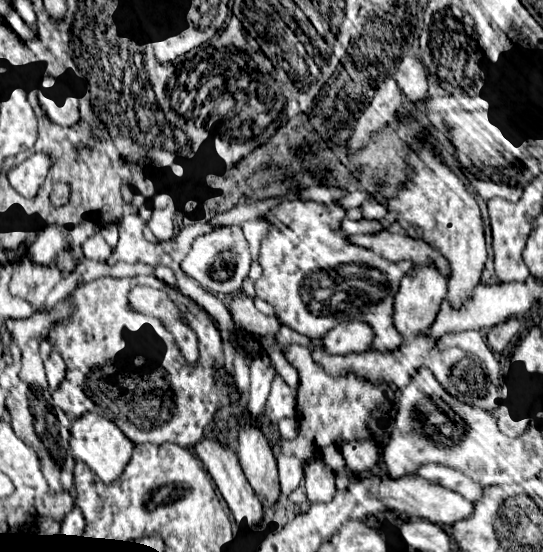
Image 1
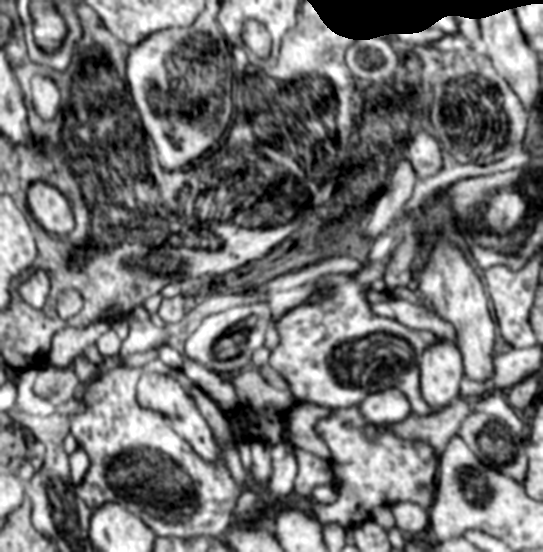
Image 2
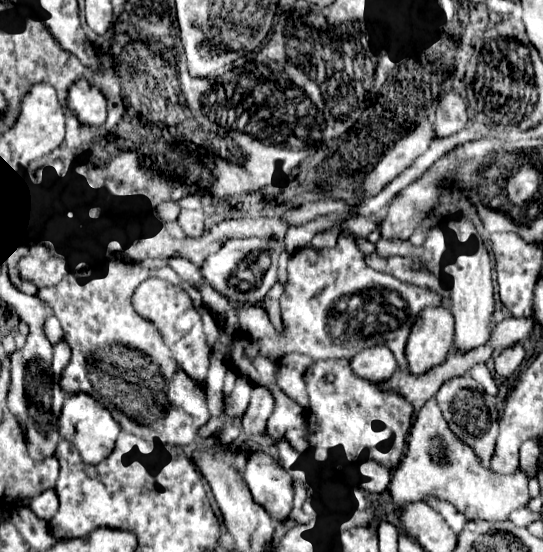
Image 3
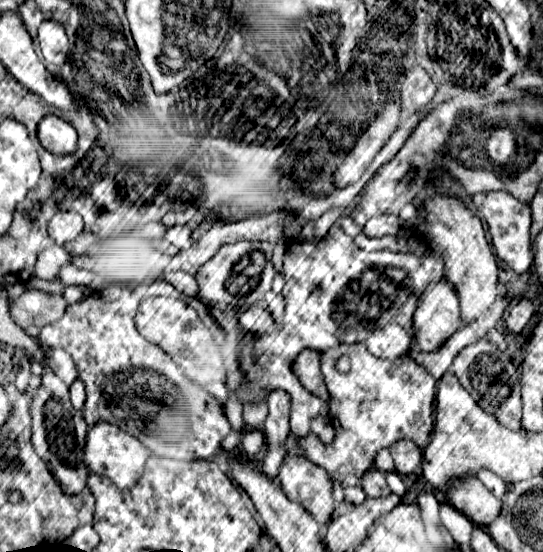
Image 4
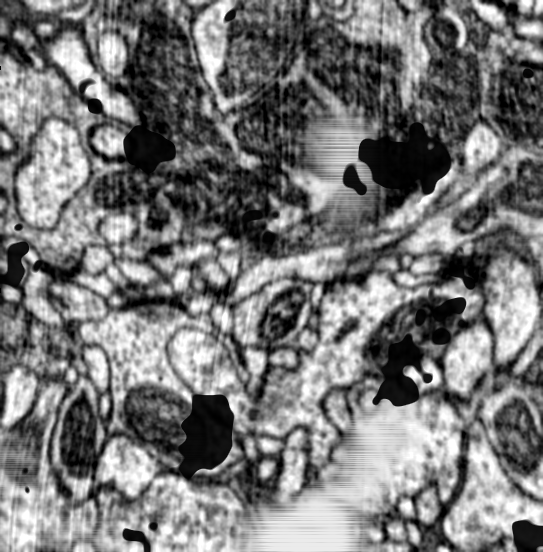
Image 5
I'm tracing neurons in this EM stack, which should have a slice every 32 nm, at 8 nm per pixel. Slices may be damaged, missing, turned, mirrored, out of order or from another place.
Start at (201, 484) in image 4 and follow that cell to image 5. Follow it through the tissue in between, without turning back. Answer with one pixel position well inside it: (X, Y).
(198, 532)

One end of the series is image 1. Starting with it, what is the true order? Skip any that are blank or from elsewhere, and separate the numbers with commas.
1, 2, 3, 4, 5

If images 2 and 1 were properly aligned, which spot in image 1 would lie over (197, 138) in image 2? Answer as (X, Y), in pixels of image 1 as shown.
(188, 37)

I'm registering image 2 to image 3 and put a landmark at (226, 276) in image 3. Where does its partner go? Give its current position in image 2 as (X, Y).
(206, 350)

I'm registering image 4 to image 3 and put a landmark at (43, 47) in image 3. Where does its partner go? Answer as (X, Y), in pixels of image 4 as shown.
(6, 89)

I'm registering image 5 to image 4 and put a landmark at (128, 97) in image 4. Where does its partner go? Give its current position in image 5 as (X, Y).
(193, 111)

